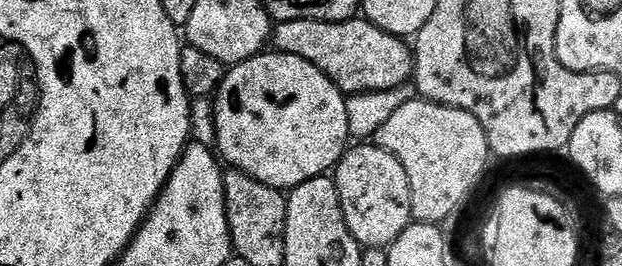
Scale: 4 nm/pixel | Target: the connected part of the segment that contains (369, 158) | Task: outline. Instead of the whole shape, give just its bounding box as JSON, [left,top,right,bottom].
[335,145,414,248]

